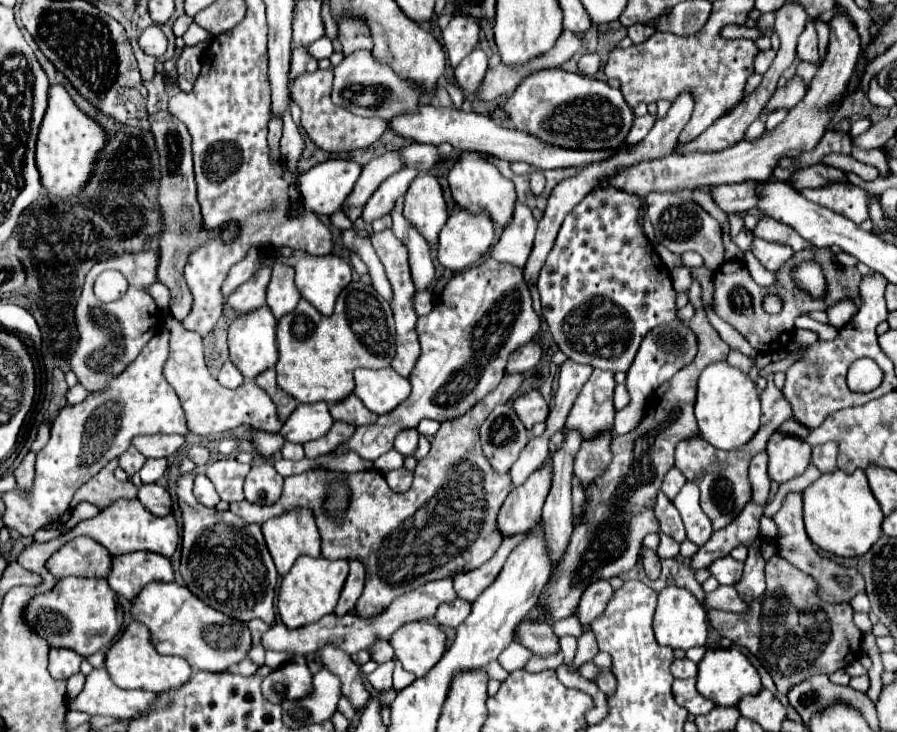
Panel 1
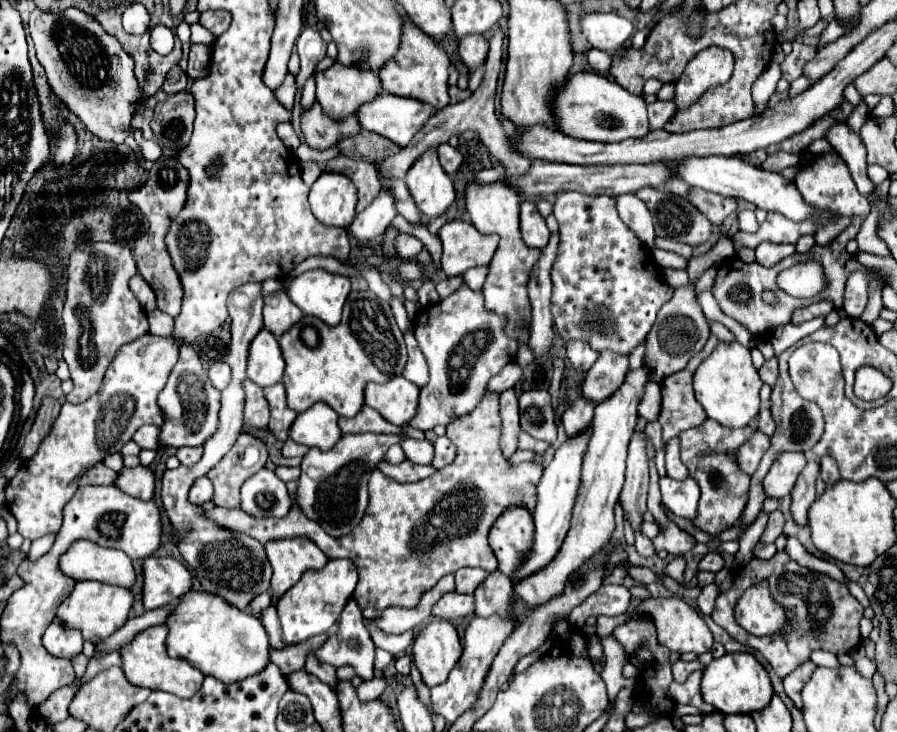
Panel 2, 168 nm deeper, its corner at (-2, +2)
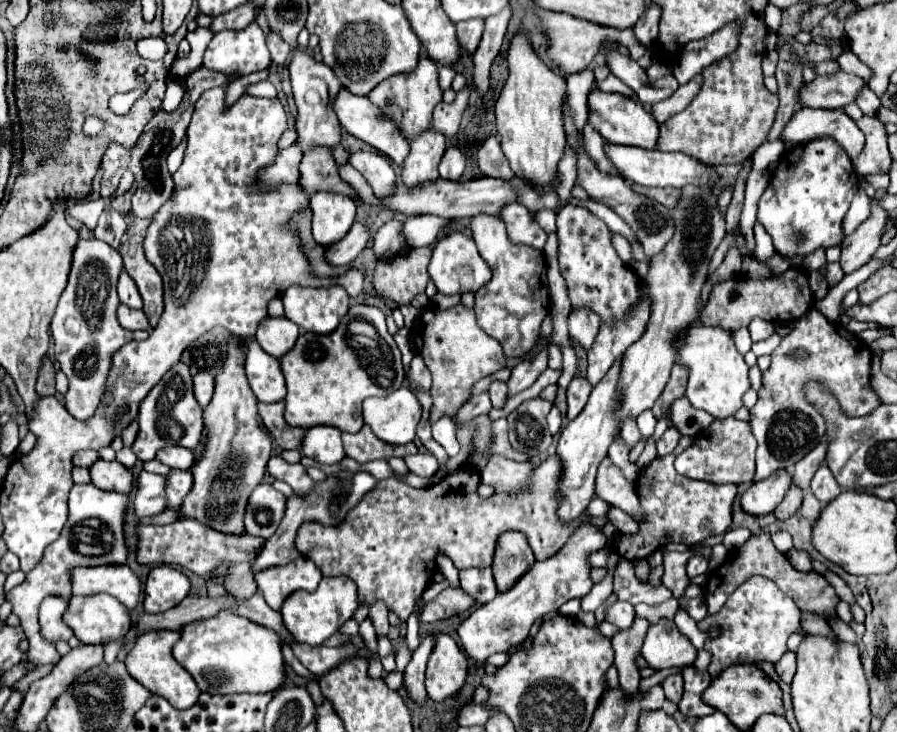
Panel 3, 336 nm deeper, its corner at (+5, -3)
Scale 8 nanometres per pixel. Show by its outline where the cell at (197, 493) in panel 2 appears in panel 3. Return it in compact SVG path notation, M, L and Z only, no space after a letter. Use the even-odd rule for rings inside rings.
M170 470L166 478L166 498L168 506L178 506L182 498L190 492L192 486L192 472L190 470Z

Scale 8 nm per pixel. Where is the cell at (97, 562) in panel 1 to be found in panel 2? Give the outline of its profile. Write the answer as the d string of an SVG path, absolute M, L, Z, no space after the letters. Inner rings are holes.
M83 539L75 541L61 555L59 569L75 581L93 579L127 589L135 583L135 571L131 559L125 557L125 553Z

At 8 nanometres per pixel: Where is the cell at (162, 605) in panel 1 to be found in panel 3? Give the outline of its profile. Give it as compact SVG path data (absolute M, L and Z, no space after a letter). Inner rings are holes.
M236 612L186 624L172 654L206 694L266 694L280 690L286 682L286 662L280 648L280 636Z

